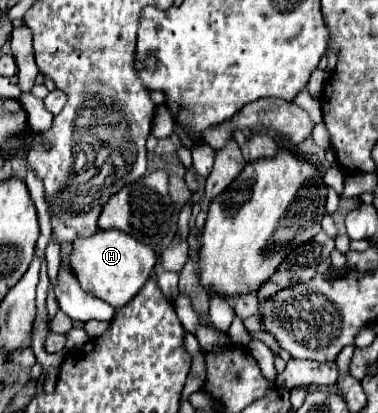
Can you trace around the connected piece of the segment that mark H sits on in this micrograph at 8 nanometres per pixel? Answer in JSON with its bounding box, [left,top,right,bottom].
[71,230,155,310]

